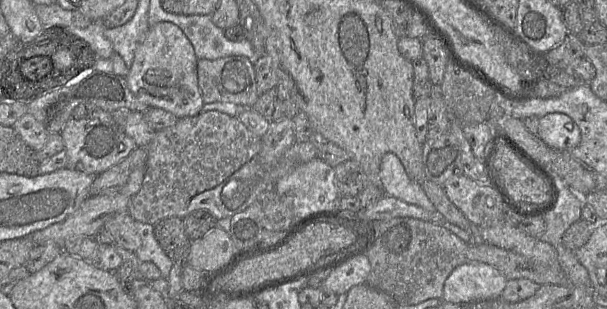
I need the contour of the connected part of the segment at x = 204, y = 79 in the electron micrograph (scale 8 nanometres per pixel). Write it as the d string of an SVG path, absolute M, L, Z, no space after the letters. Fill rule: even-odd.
M227 56L216 60L198 59L197 77L203 103L234 103L252 108L259 98L254 64L245 56Z

